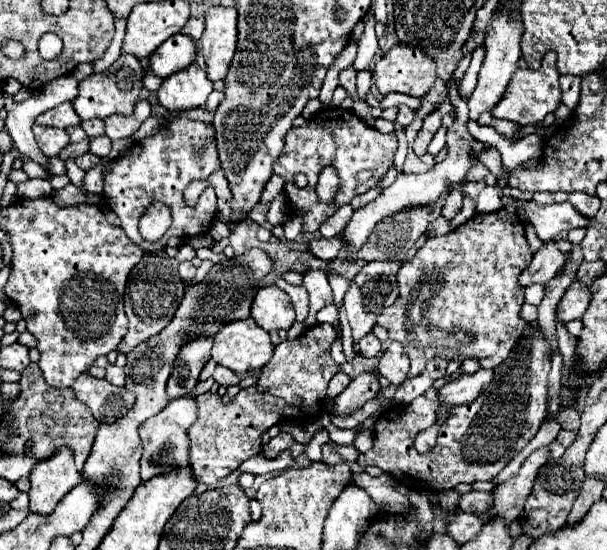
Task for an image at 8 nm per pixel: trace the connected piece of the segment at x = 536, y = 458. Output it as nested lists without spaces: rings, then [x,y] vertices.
[[[543,446],[539,450],[535,450],[519,468],[519,472],[509,478],[507,482],[499,484],[493,490],[493,506],[481,514],[479,518],[483,522],[501,516],[505,520],[505,524],[511,524],[523,510],[523,504],[527,500],[527,496],[533,490],[533,482],[539,474],[539,468],[549,460],[549,446]]]

